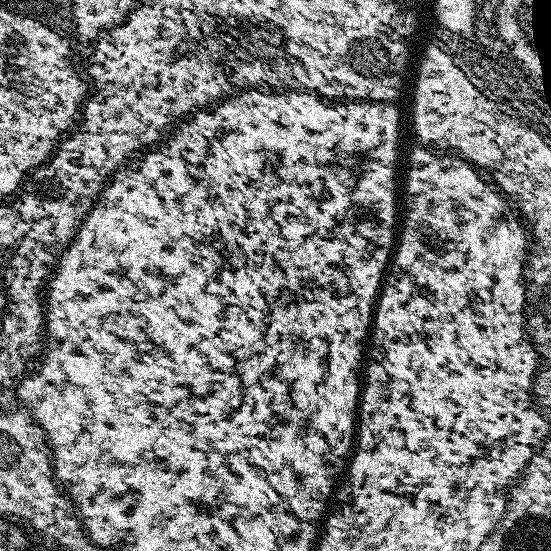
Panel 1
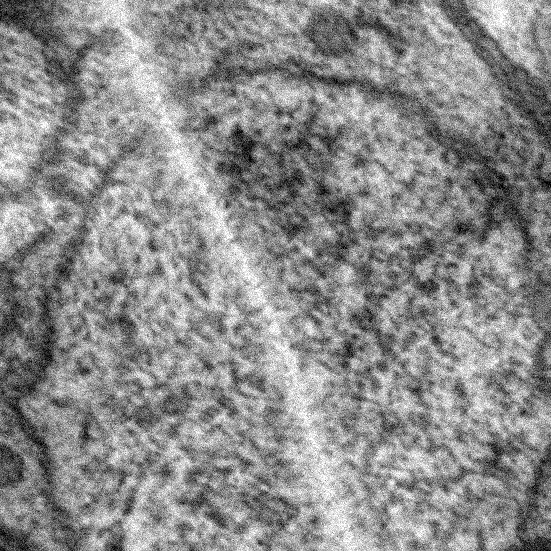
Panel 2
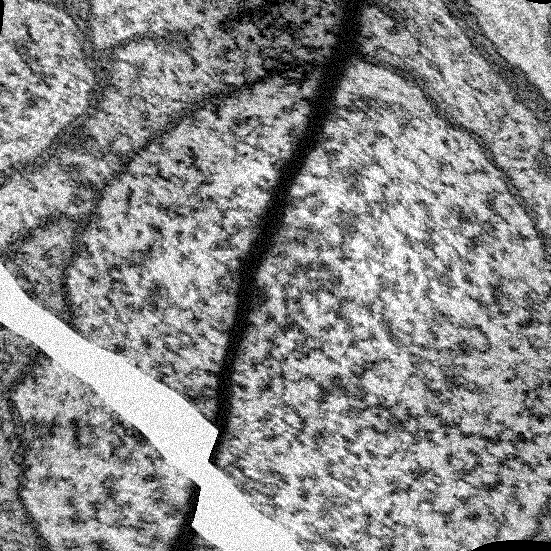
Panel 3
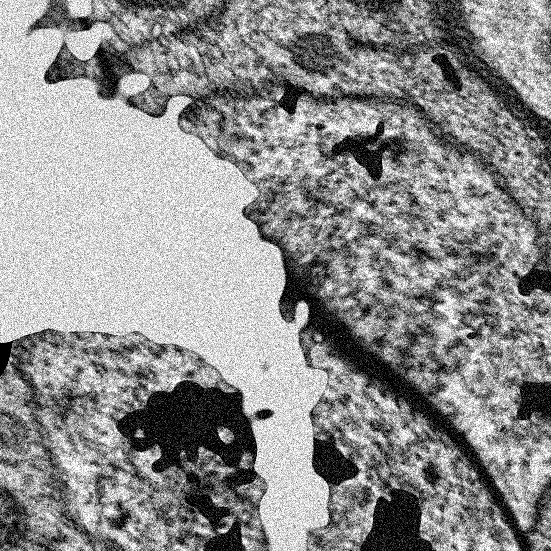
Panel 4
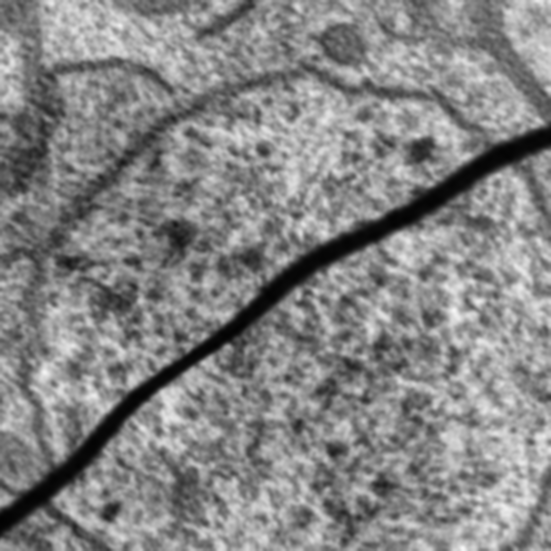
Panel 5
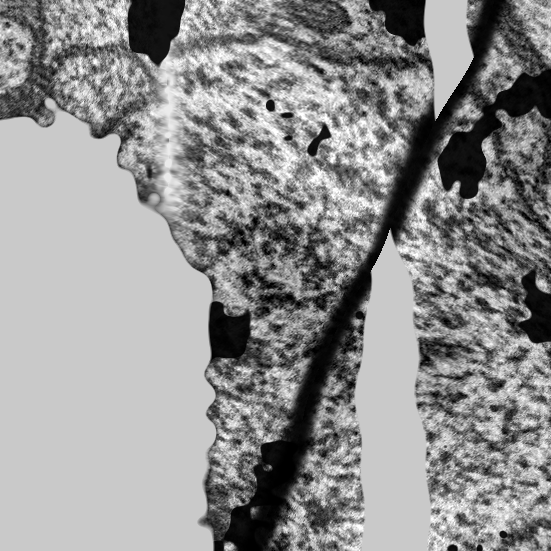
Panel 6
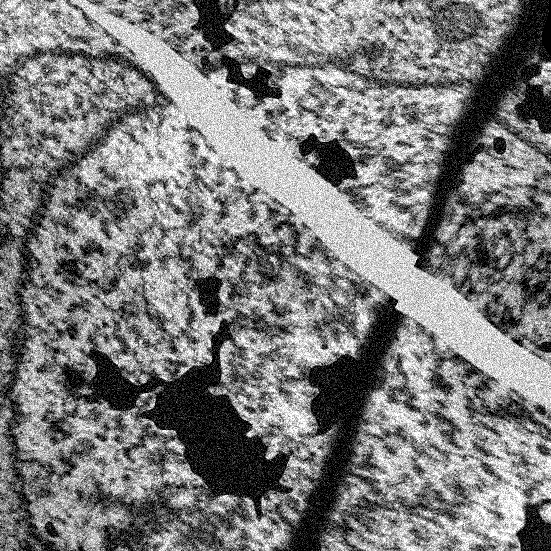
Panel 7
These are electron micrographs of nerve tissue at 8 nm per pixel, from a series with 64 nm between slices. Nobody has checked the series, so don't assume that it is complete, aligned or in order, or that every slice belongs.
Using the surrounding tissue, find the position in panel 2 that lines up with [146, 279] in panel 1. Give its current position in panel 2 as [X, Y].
[136, 280]

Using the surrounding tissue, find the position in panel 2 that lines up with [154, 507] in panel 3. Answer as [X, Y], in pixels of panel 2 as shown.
[159, 488]

